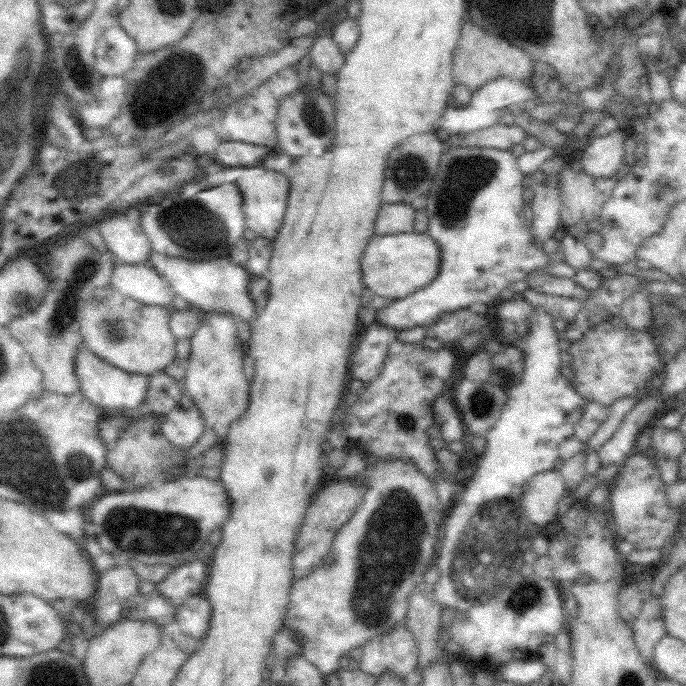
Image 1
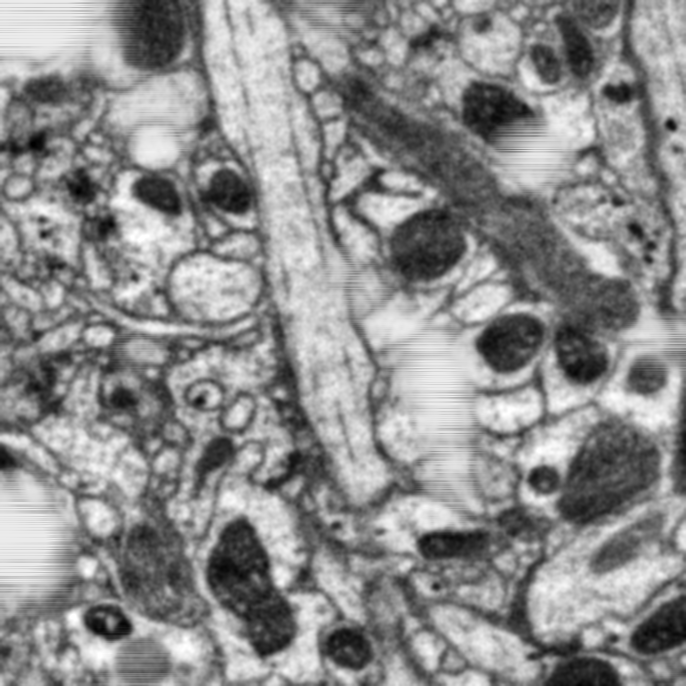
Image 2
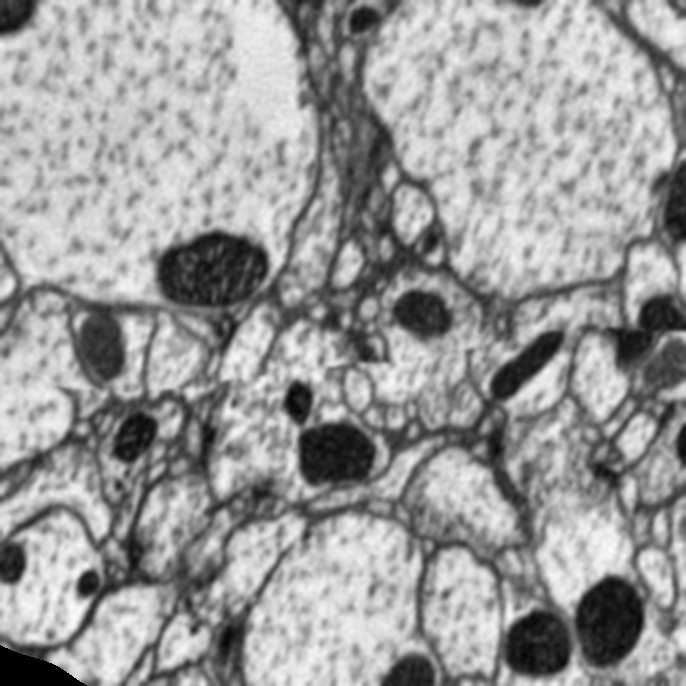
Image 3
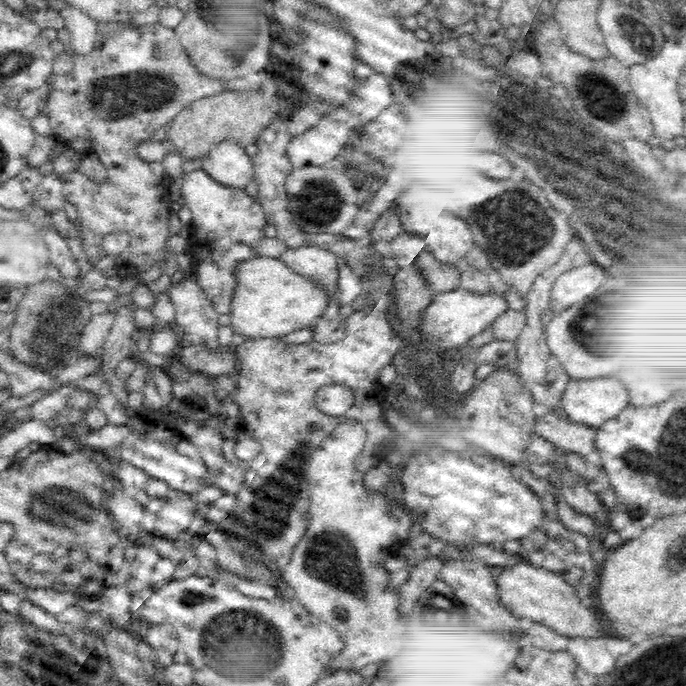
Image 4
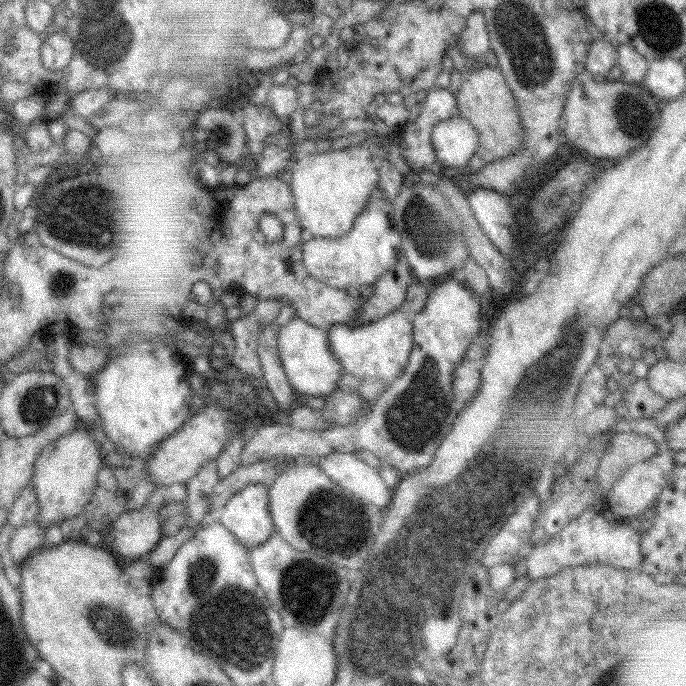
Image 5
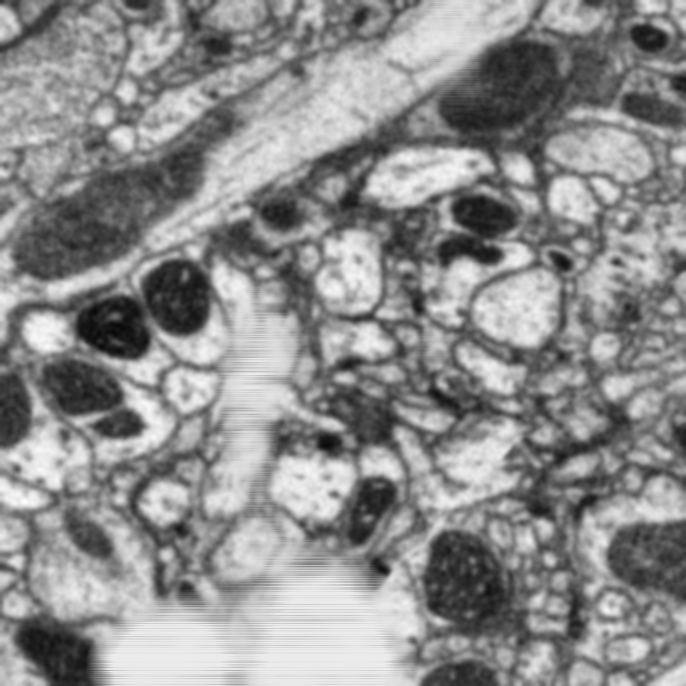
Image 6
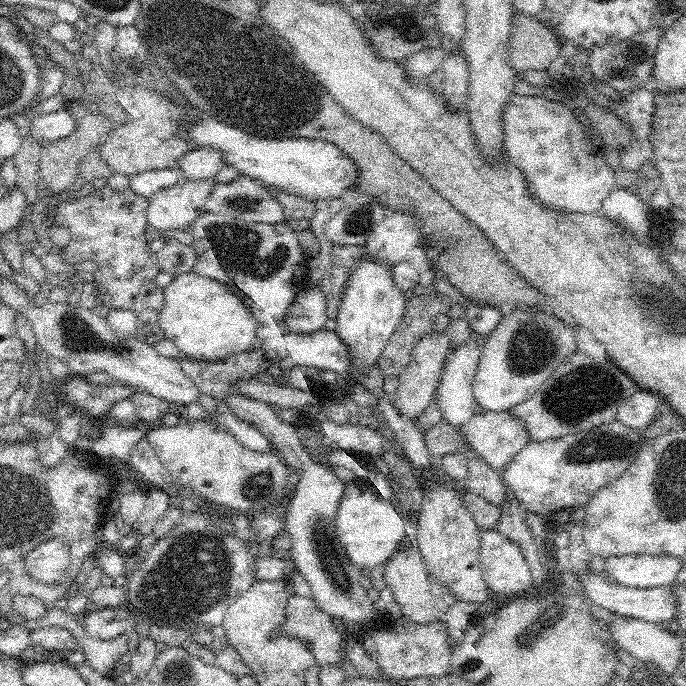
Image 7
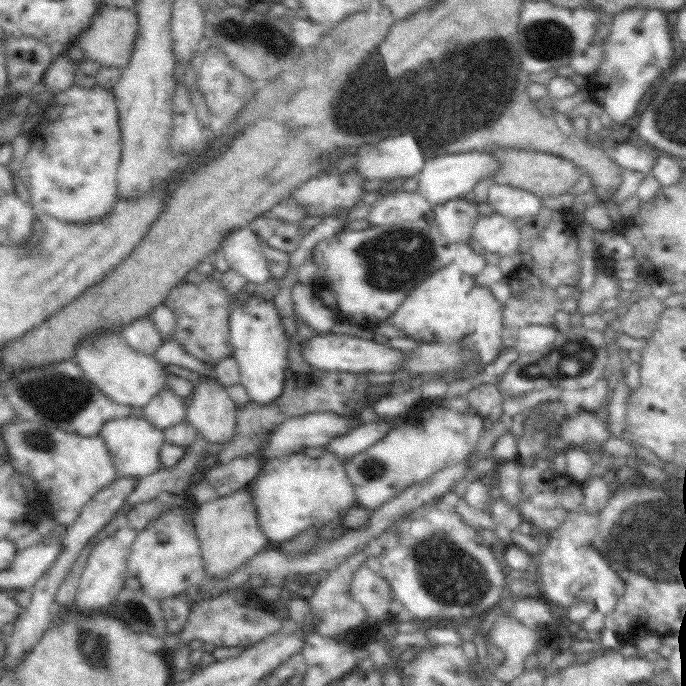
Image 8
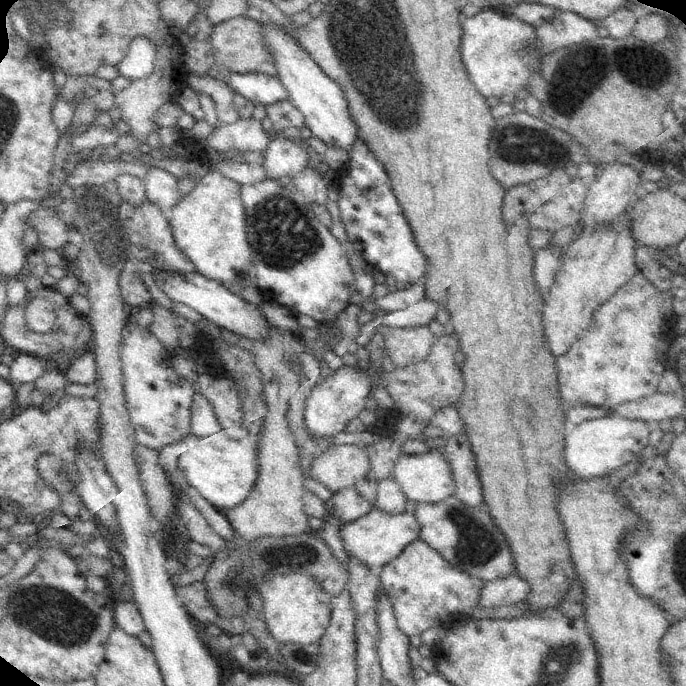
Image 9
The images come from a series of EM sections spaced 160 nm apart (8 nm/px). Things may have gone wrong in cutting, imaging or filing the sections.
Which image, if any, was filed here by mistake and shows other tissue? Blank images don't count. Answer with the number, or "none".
3

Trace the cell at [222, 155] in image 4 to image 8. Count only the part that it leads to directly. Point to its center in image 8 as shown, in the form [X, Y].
[498, 235]

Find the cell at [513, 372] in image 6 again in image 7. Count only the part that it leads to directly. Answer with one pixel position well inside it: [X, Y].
[253, 439]

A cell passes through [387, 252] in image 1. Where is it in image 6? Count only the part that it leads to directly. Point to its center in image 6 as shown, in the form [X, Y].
[522, 311]

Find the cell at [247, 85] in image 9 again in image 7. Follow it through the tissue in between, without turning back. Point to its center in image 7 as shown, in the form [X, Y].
[147, 184]

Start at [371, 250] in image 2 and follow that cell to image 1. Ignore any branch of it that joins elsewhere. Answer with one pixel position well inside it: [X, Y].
[265, 192]

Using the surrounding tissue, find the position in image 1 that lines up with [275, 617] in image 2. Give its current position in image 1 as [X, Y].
[362, 602]

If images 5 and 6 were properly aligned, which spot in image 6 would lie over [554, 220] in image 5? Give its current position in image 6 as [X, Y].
[484, 74]

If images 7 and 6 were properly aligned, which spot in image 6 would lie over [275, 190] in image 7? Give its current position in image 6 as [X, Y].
[461, 203]

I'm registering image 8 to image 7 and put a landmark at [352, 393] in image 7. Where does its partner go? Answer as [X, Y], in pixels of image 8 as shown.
[267, 390]

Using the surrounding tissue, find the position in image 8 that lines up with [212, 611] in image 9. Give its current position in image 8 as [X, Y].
[229, 629]

